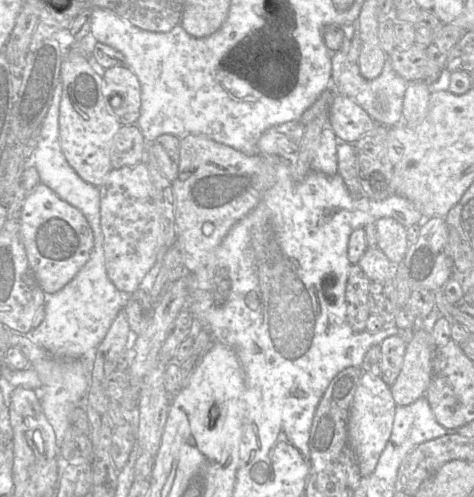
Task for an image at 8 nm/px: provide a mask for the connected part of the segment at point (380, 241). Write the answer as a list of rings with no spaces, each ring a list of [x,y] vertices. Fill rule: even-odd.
[[[382,217],[376,221],[377,246],[394,265],[403,261],[410,246],[407,228],[392,217]]]

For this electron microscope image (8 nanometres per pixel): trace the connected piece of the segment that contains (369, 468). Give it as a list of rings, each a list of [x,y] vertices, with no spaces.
[[[363,372],[352,400],[348,418],[348,440],[358,460],[362,477],[370,476],[384,450],[394,424],[397,404],[381,376]]]

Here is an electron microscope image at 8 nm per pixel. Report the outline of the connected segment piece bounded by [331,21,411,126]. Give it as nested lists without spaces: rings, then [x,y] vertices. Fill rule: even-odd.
[[[357,21],[351,24],[342,25],[341,28],[344,31],[343,44],[339,50],[332,52],[331,87],[333,87],[336,94],[342,94],[354,100],[360,107],[362,107],[369,114],[369,116],[377,123],[377,125],[393,126],[396,123],[403,123],[404,95],[407,89],[407,85],[411,81],[406,81],[393,70],[388,57],[384,63],[381,74],[377,78],[373,80],[367,80],[364,77],[362,77],[358,62],[352,62],[348,58],[351,40],[355,32],[357,31]]]

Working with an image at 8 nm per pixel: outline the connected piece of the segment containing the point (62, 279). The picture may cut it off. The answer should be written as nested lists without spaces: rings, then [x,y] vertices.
[[[42,183],[26,195],[19,230],[29,265],[46,296],[58,292],[76,276],[94,245],[93,232],[84,215]]]

